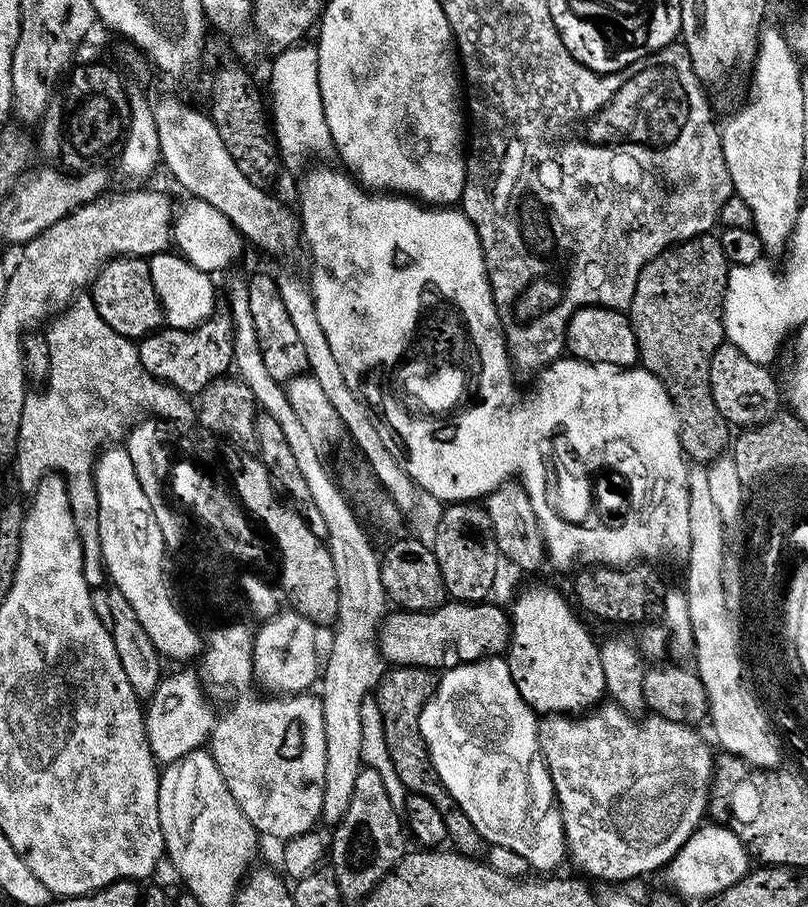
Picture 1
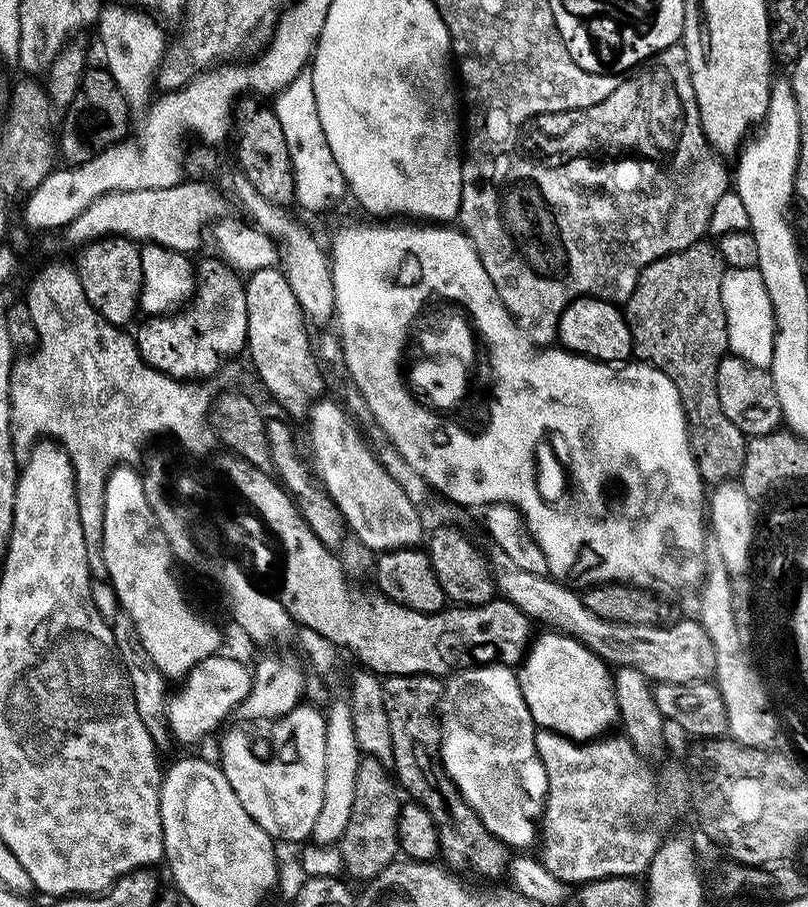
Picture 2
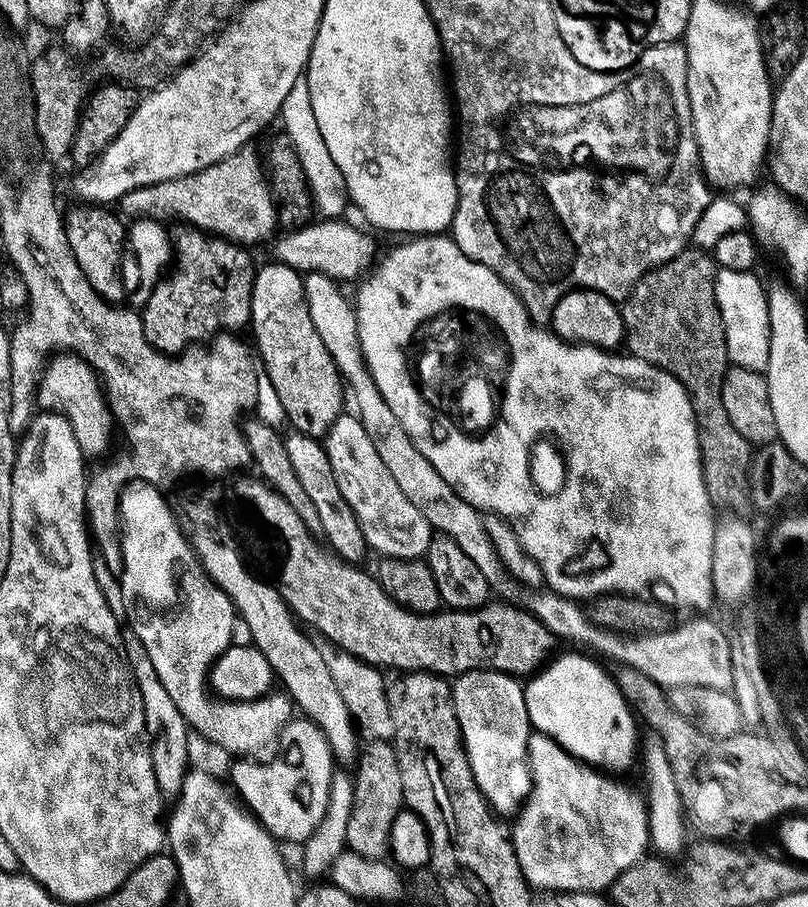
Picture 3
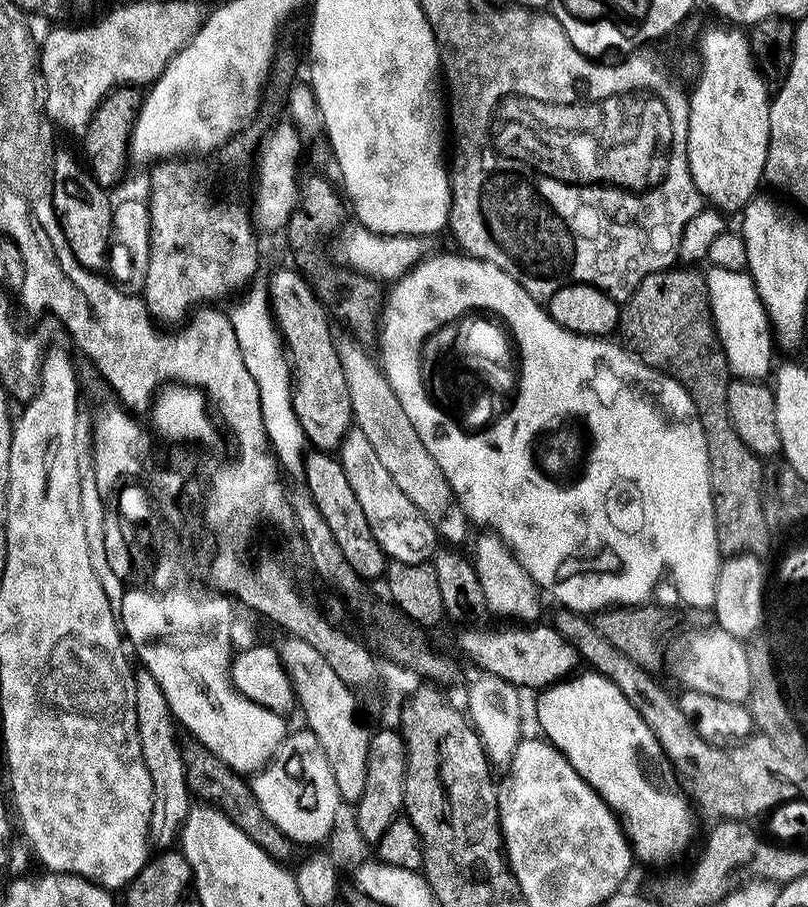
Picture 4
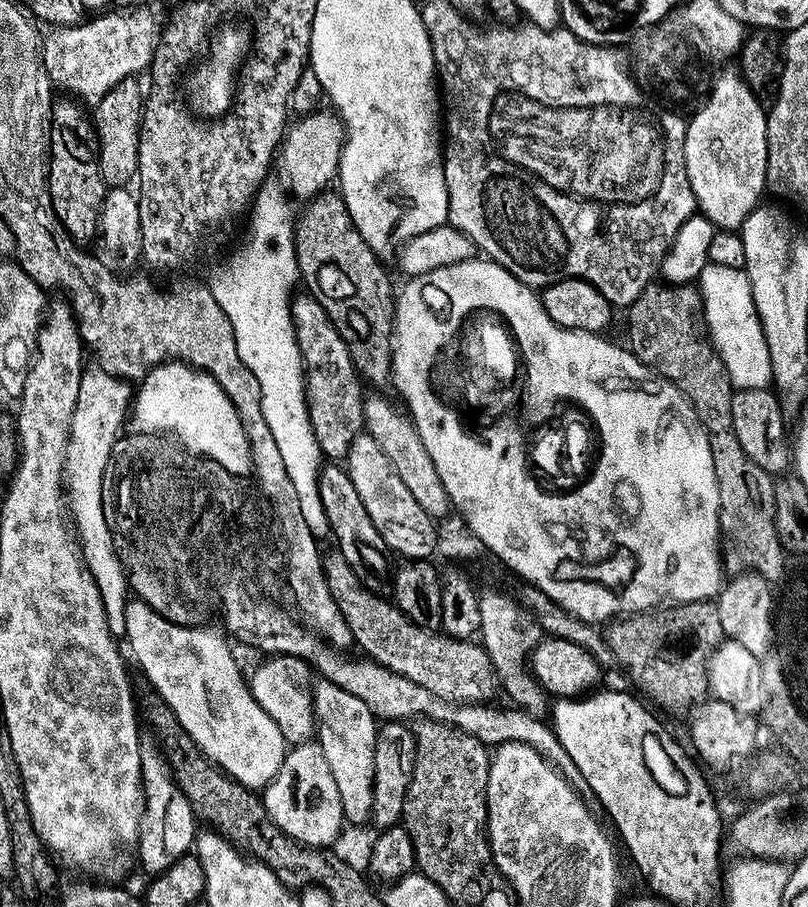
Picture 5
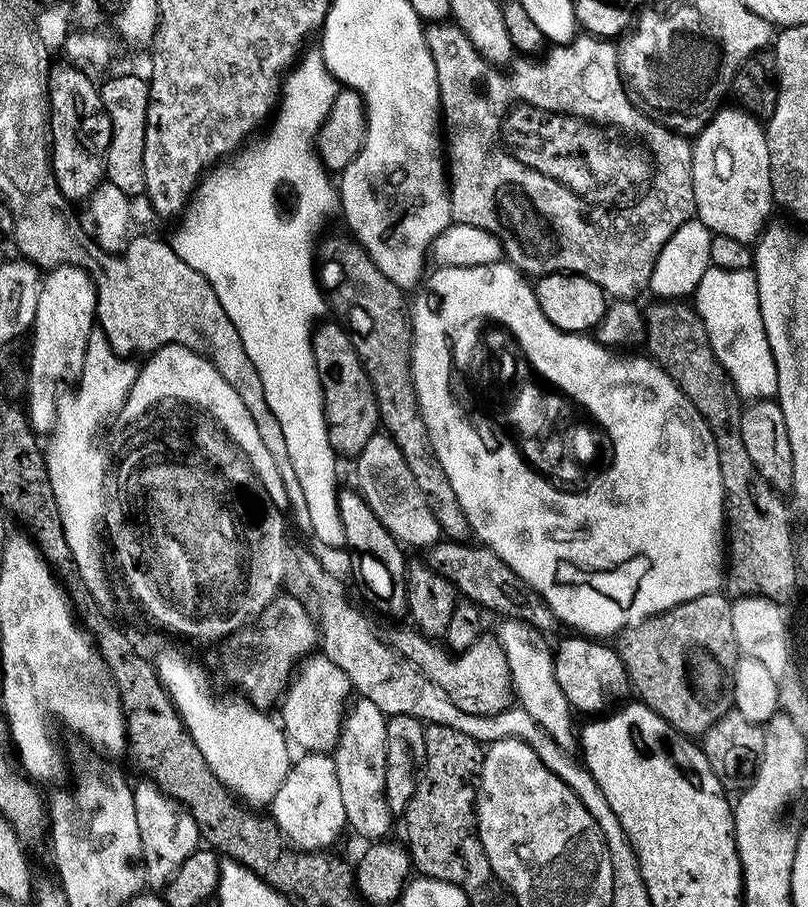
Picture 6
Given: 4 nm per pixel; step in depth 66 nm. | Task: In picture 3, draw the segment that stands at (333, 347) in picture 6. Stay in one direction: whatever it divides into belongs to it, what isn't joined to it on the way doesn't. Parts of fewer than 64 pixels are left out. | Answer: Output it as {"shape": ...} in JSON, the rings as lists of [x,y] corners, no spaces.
{"shape":[[[261,263],[257,267],[252,287],[250,329],[252,328],[252,336],[256,339],[254,348],[258,353],[263,375],[270,378],[274,390],[282,402],[285,421],[289,425],[292,423],[291,427],[295,431],[307,436],[323,438],[328,435],[333,422],[345,411],[346,385],[330,350],[326,350],[326,342],[322,342],[322,337],[318,335],[314,321],[310,319],[310,310],[304,293],[304,276],[286,264],[271,263],[264,265]]]}

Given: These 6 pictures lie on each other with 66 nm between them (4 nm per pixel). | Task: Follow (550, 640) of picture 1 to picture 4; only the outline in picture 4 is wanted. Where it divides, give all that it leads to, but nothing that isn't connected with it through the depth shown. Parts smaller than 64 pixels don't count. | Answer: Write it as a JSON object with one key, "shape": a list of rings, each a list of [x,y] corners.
{"shape":[[[584,670],[543,689],[536,700],[536,720],[540,723],[543,739],[559,748],[570,766],[592,789],[608,803],[616,813],[632,845],[632,855],[644,864],[668,864],[680,856],[692,844],[696,824],[692,821],[693,805],[689,797],[678,787],[674,773],[664,759],[664,751],[654,738],[654,730],[642,722],[638,710],[626,702],[622,690],[606,677],[594,671]]]}

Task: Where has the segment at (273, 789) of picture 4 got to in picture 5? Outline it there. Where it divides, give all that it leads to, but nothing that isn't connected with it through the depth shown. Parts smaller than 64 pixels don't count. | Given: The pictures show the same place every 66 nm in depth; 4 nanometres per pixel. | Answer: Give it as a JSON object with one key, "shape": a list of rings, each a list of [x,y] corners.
{"shape":[[[300,742],[289,747],[280,769],[270,783],[264,785],[262,799],[270,818],[297,844],[328,846],[341,830],[344,811],[338,798],[338,785],[319,743]]]}

